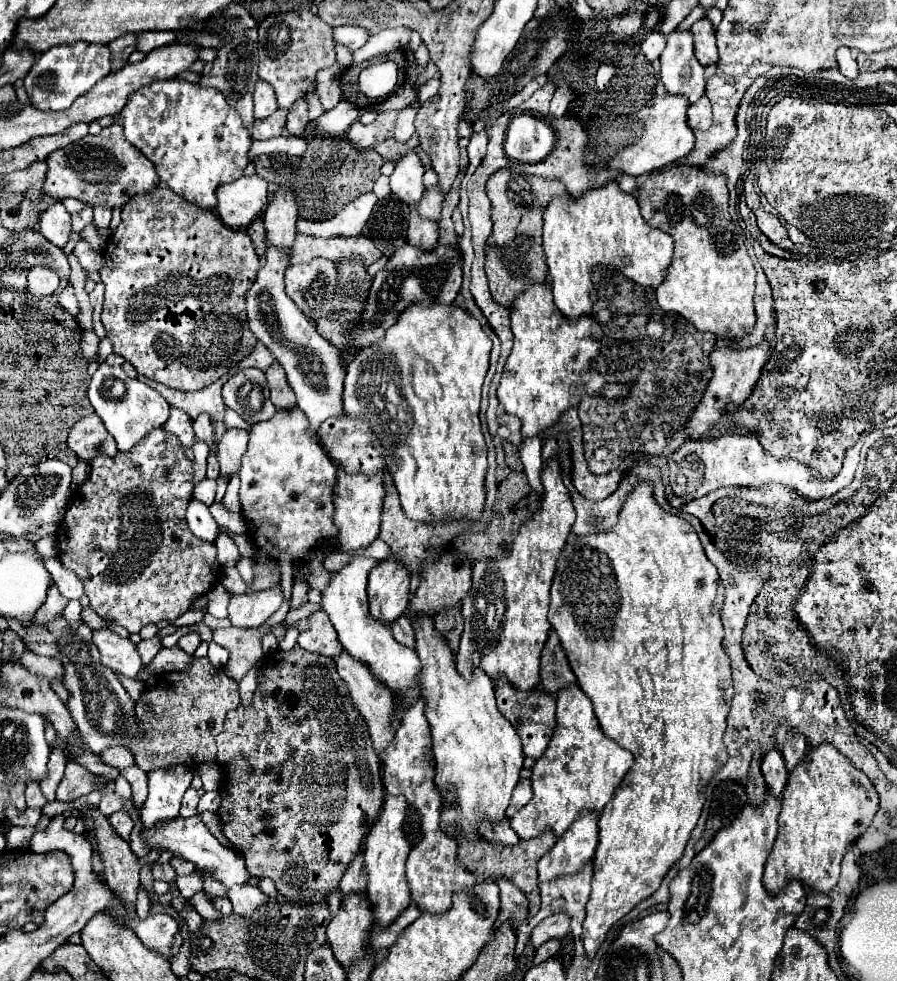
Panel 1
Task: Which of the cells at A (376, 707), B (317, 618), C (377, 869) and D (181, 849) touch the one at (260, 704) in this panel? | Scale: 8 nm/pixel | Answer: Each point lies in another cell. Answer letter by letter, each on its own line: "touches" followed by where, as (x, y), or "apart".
A: touches (355, 706)
B: touches (314, 652)
C: touches (375, 821)
D: touches (244, 860)

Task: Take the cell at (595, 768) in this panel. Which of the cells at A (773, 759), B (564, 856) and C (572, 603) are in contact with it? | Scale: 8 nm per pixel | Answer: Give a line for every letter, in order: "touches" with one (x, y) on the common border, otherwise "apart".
A: apart
B: touches (576, 818)
C: touches (608, 737)

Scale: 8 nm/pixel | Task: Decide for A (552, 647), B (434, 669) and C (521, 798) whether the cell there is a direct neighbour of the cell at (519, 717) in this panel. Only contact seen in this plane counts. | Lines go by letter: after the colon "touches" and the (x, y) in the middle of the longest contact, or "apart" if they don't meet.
A: touches (546, 691)
B: touches (506, 718)
C: apart

